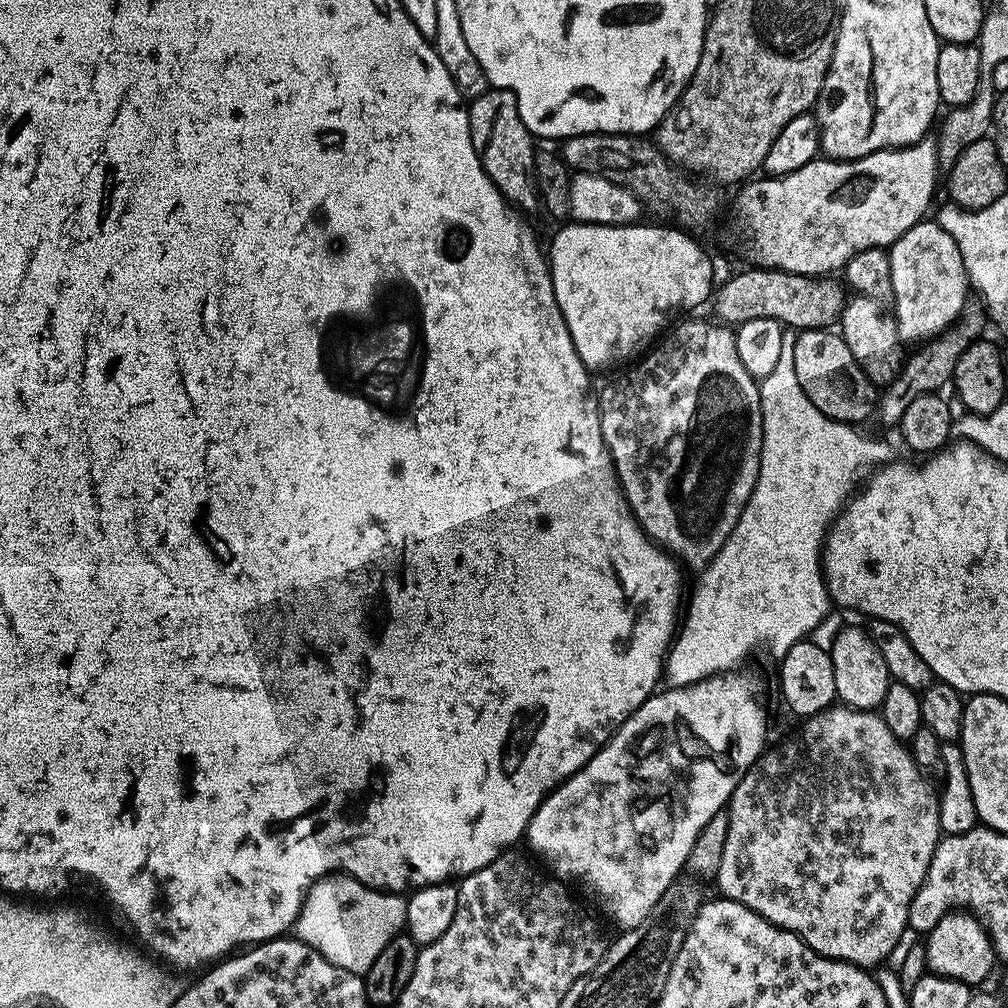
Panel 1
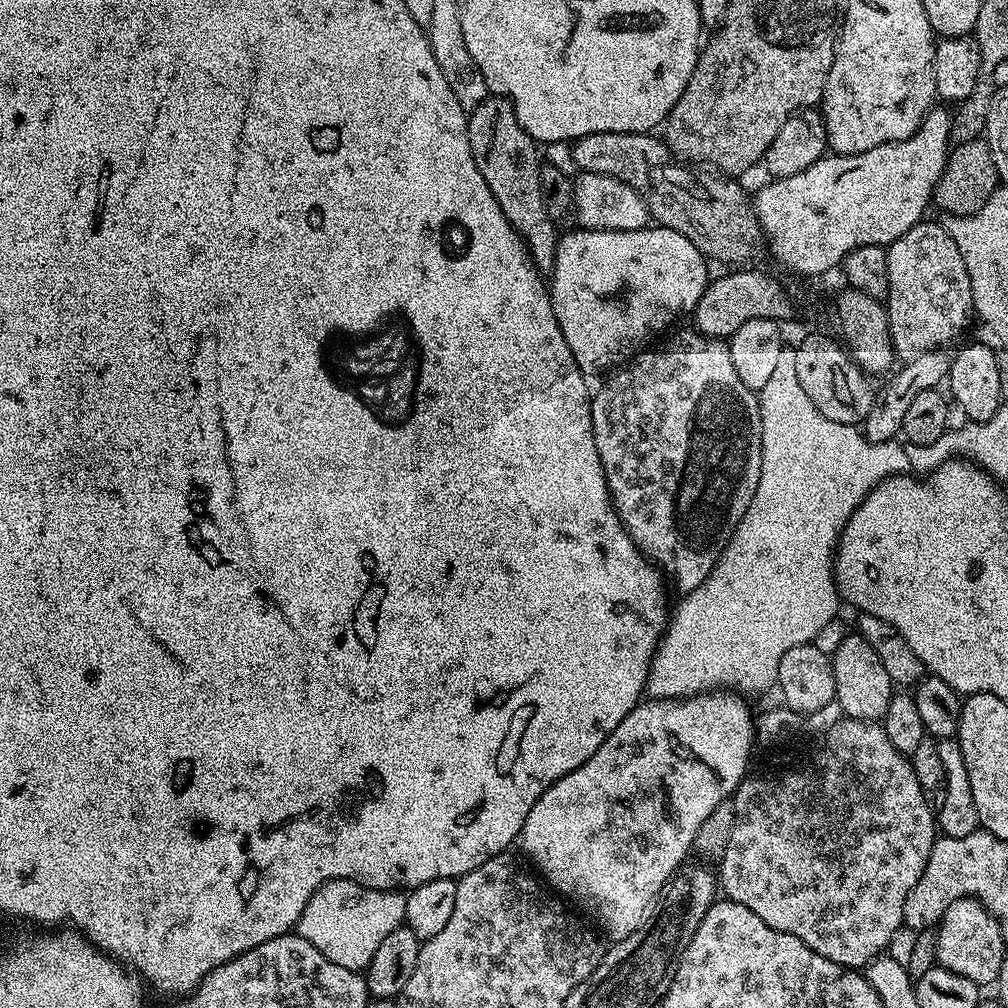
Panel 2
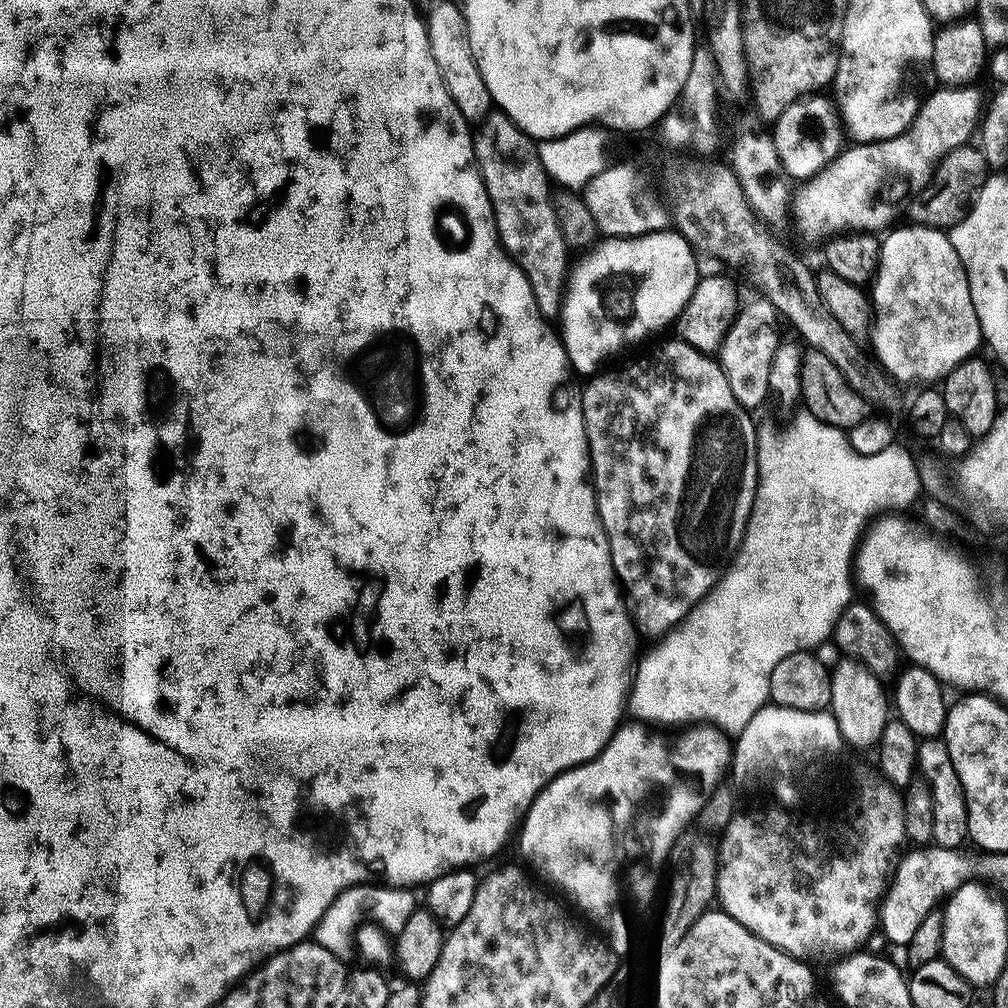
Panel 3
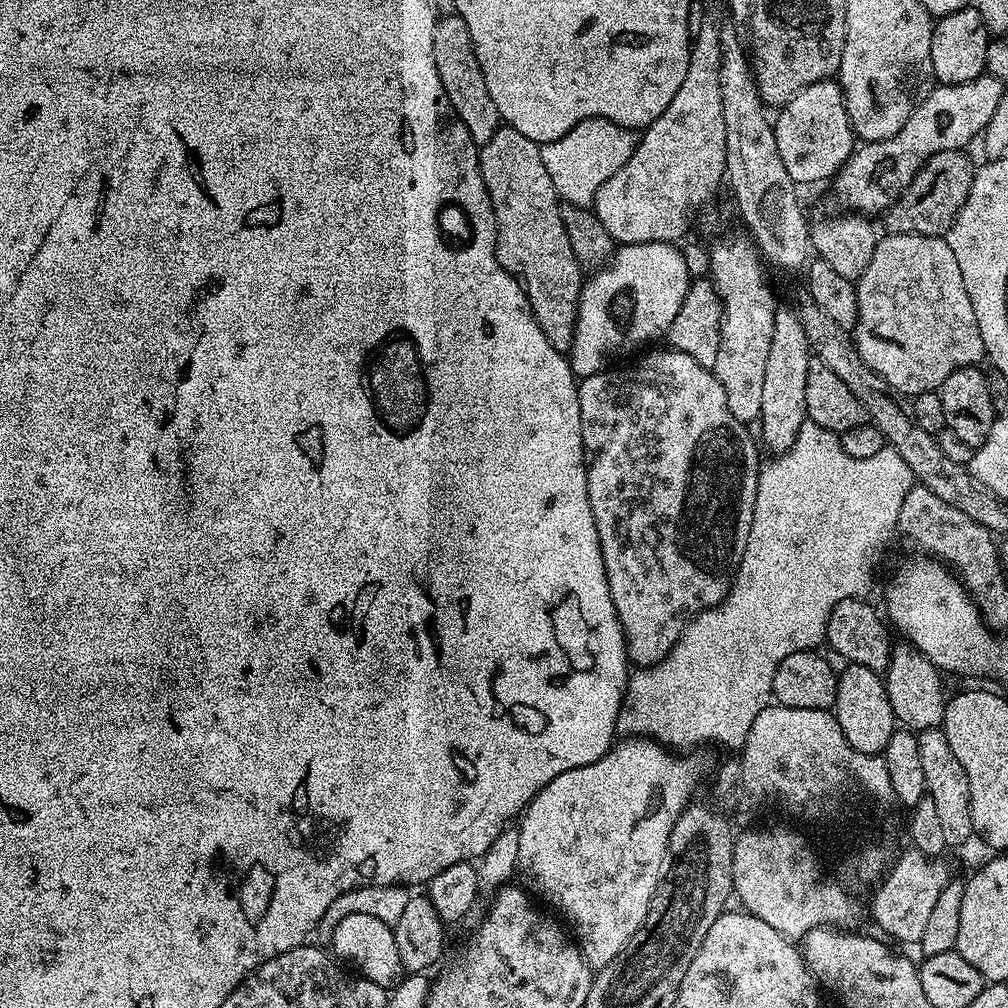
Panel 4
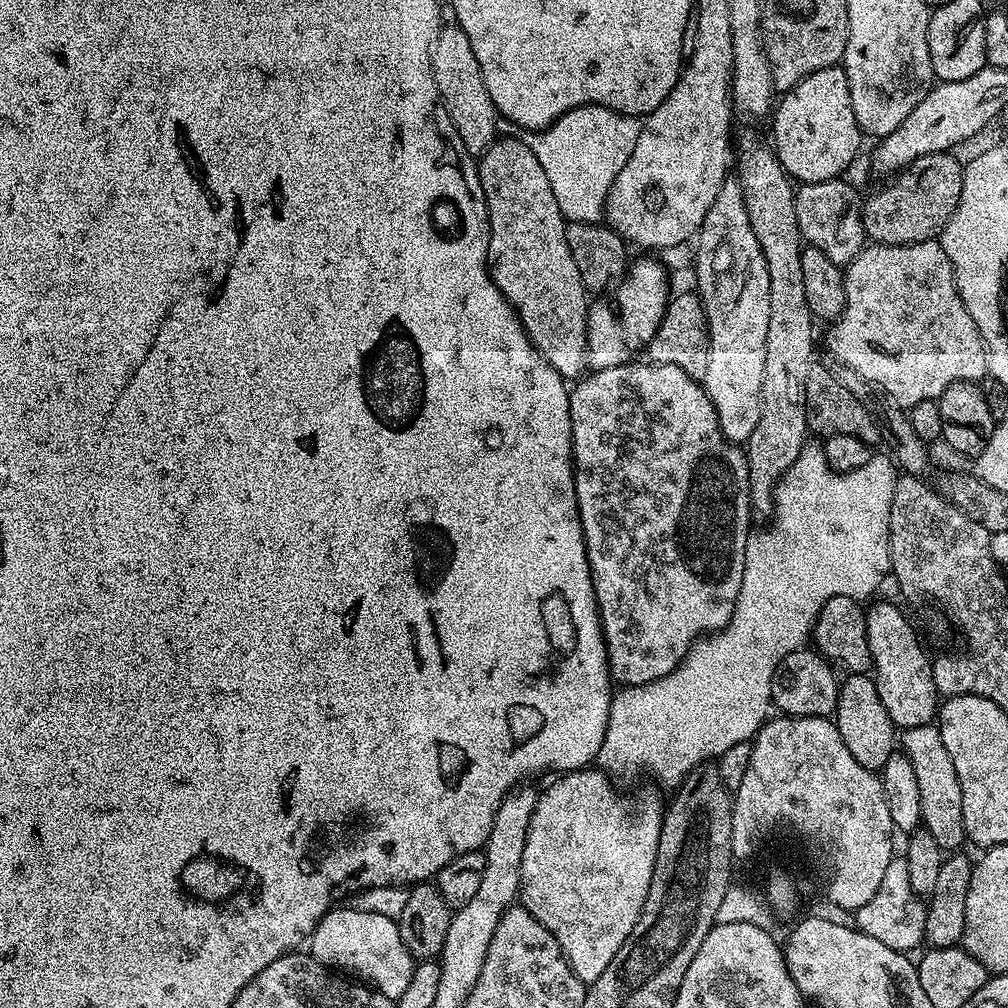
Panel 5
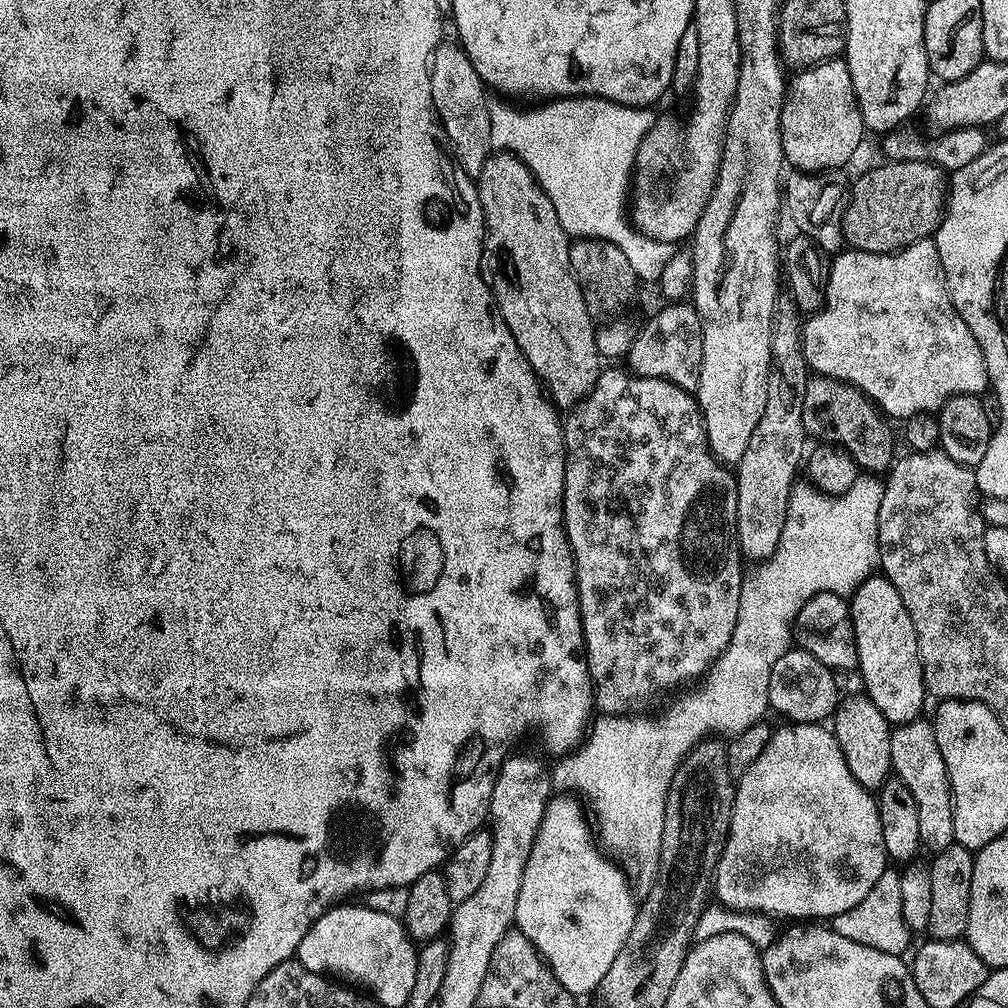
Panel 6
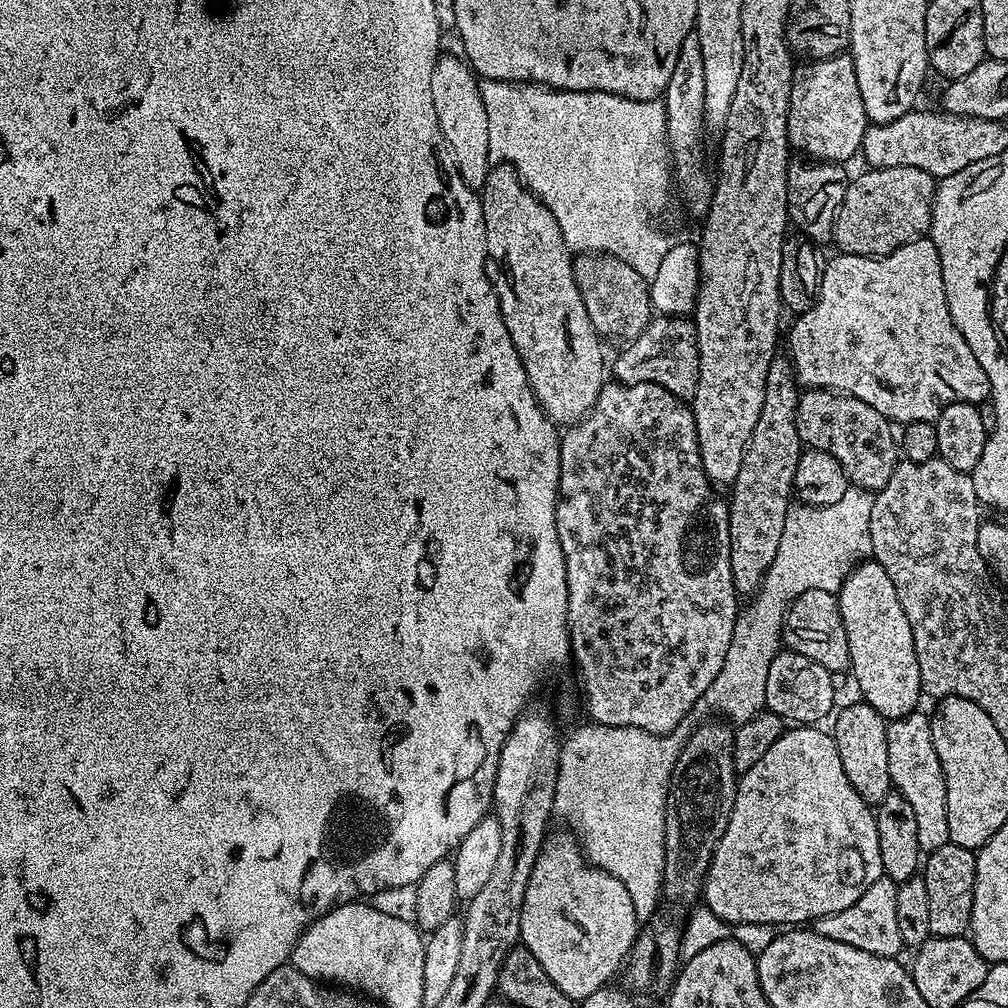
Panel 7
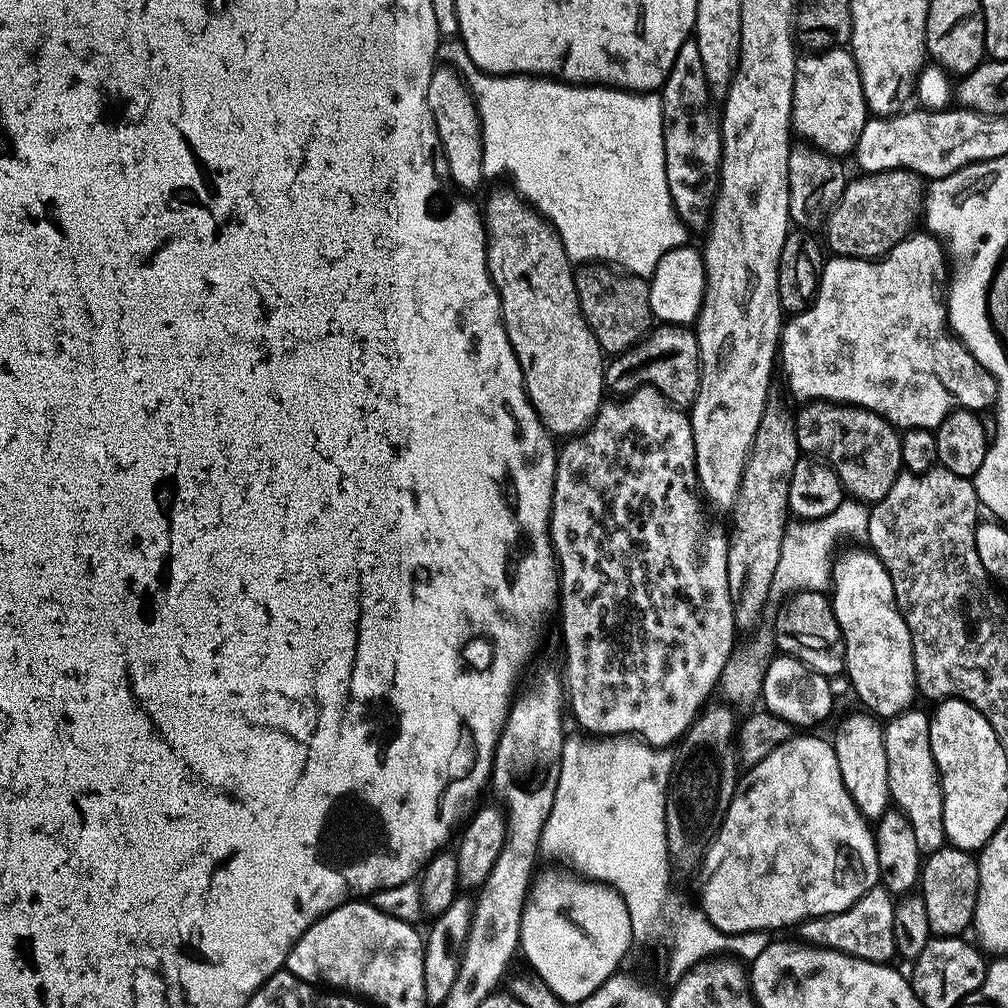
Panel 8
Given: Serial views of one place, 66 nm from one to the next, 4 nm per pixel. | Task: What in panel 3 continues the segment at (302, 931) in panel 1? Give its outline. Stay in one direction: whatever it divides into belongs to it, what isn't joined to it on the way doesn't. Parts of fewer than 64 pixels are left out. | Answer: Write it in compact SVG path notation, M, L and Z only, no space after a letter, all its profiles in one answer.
M357 884L355 888L347 888L338 893L317 921L314 929L315 943L338 957L348 958L348 955L354 952L354 937L365 922L371 922L388 934L400 932L417 909L416 894L407 888L389 888L376 884Z

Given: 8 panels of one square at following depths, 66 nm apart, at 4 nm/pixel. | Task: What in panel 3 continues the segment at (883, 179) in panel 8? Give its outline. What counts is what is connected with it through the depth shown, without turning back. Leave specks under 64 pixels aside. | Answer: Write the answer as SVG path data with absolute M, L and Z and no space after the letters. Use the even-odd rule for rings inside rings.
M961 146L950 150L932 171L928 183L915 193L911 219L925 228L947 230L957 224L966 213L976 195L990 175L990 169L979 147ZM916 200L916 201L915 201Z

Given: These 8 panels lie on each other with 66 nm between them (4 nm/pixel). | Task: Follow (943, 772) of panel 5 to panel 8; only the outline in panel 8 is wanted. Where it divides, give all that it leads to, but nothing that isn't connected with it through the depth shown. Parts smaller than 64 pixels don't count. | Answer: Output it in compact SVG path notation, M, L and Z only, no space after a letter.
M916 706L897 713L883 725L886 746L886 770L888 771L888 795L891 803L908 819L914 828L921 854L937 852L945 847L942 822L942 786L940 771L934 762L934 750L930 750L930 716L919 712Z

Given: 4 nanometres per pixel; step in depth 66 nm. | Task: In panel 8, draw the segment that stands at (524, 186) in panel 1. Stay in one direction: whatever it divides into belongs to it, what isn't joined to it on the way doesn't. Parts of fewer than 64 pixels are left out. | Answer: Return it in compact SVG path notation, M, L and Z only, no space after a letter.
M507 191L494 193L489 198L488 205L483 205L482 208L488 250L488 272L496 283L496 293L500 295L500 312L504 316L510 346L522 370L528 401L534 406L548 434L556 438L572 438L588 428L605 399L606 354L600 348L598 338L594 338L582 314L576 293L574 264L569 260L556 232L515 191Z

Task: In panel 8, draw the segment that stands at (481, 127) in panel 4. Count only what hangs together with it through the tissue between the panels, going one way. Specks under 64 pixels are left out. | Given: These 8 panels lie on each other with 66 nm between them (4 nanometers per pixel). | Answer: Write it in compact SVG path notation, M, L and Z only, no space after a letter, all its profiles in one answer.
M437 67L430 78L428 91L430 114L436 123L436 133L440 139L440 149L444 151L444 160L448 163L447 179L451 183L453 180L460 188L476 188L480 180L485 179L480 115L460 73L451 67L448 68Z

